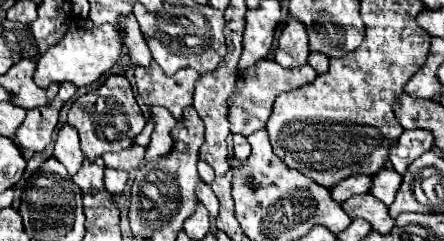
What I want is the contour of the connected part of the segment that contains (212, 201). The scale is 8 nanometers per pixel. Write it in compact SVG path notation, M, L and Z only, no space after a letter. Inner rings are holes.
M200 181L198 187L196 187L196 197L198 197L198 201L210 211L212 217L218 217L218 199L216 199L216 195L212 193L210 185L206 185L206 183Z

